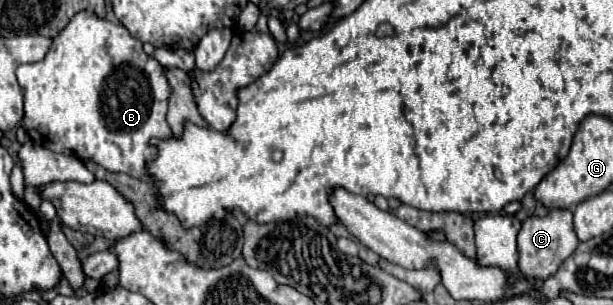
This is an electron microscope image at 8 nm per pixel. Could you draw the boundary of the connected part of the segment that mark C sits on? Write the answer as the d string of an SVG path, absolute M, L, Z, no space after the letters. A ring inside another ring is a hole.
M551 210L545 218L531 216L523 222L521 232L517 236L517 250L519 250L519 268L525 278L531 280L545 280L561 266L563 260L567 260L575 248L581 244L573 230L573 214L569 210Z

